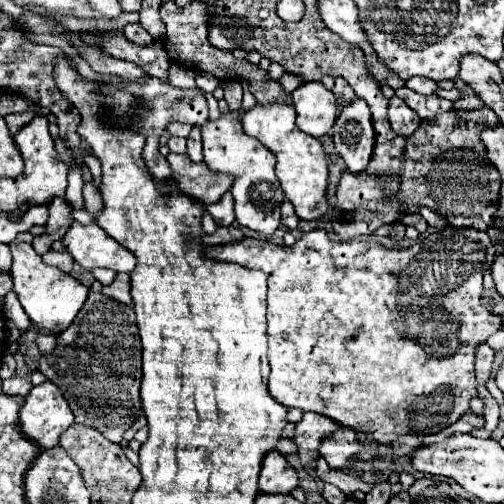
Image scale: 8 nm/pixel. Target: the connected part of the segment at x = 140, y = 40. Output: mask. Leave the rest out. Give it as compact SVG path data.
M128 24L124 28L124 36L138 46L150 46L154 42L154 38L142 28L142 24Z

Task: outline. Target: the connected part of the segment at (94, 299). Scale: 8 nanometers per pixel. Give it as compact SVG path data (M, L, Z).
M90 292L86 304L78 312L76 320L64 330L58 338L58 346L46 354L40 356L40 372L54 382L66 402L70 404L74 412L74 422L92 426L96 430L104 428L114 428L122 426L128 428L136 422L138 416L142 416L142 404L140 404L140 378L142 378L142 344L140 344L140 334L136 326L136 316L134 310L106 294L96 294Z

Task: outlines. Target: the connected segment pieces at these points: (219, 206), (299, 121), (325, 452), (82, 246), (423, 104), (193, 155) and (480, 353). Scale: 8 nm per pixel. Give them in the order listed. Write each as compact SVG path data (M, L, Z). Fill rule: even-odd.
M230 192L224 194L218 202L210 204L206 210L212 214L212 218L218 226L230 226L234 222L234 198L232 198L232 194Z
M322 82L302 84L292 92L292 106L296 108L296 126L298 130L322 138L330 134L334 120L338 116L336 98L330 90L322 86Z
M343 428L336 433L322 438L318 454L328 462L330 468L346 468L352 462L352 451L361 453L365 450L356 439L357 432Z
M74 222L62 244L86 270L110 268L114 272L132 272L136 266L134 254L110 238L98 224Z
M406 86L400 88L400 90L396 90L396 96L402 98L414 112L418 112L418 116L422 120L434 120L438 114L448 112L448 110L454 108L454 102L452 100L438 98L436 94L422 96L422 94L416 94L414 90L406 88Z
M194 126L188 136L188 152L186 154L192 162L202 162L202 136L200 136L198 126Z
M480 342L476 346L476 380L480 384L490 380L492 362L494 362L494 350L488 346L488 342Z

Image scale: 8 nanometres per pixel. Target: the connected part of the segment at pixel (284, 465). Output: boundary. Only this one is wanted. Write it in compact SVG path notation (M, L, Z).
M268 452L262 460L262 470L258 476L258 488L270 494L288 494L298 486L296 470L278 452Z

